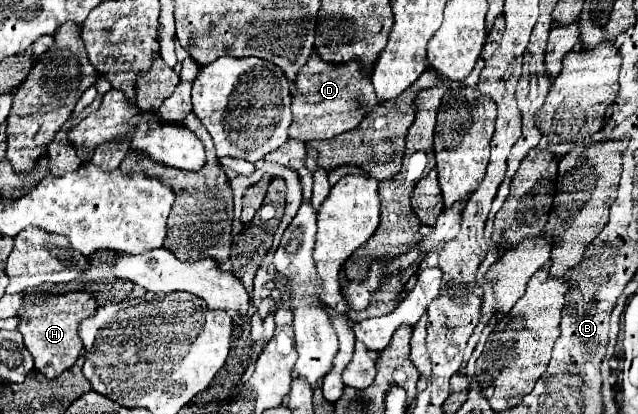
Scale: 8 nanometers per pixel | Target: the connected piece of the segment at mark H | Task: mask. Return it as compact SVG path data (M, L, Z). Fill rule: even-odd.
M68 292L68 294L22 294L22 304L16 312L20 324L18 330L24 336L28 352L34 356L36 370L48 380L58 378L64 370L72 368L82 352L82 340L78 336L80 322L94 316L98 310L96 298L90 292Z

